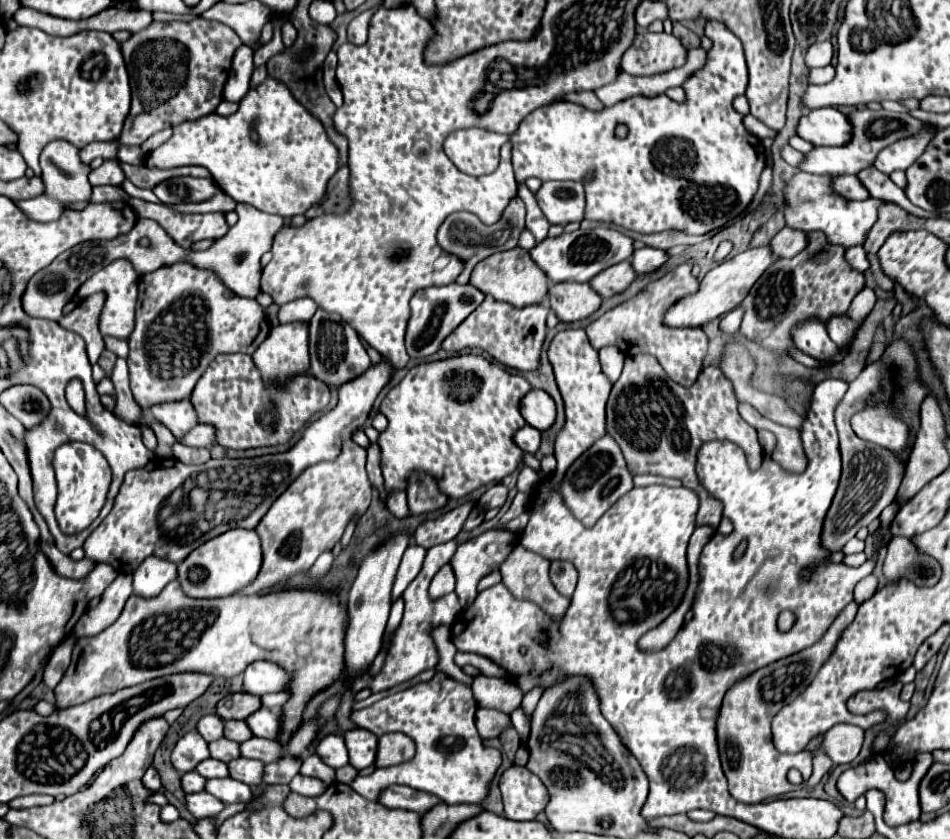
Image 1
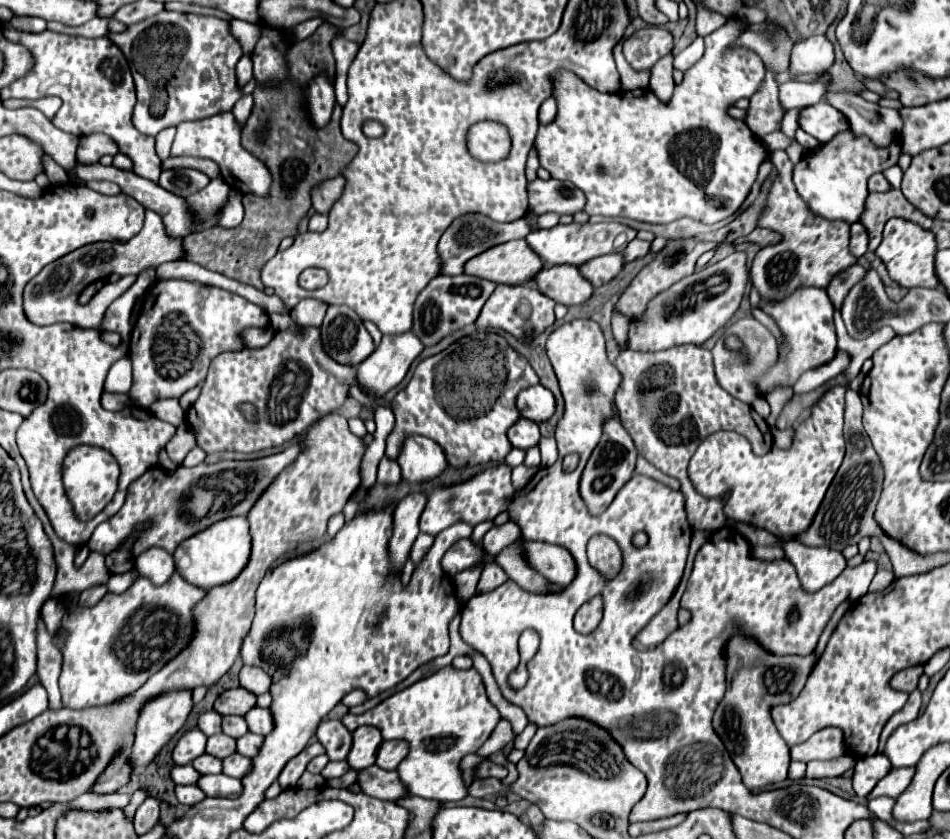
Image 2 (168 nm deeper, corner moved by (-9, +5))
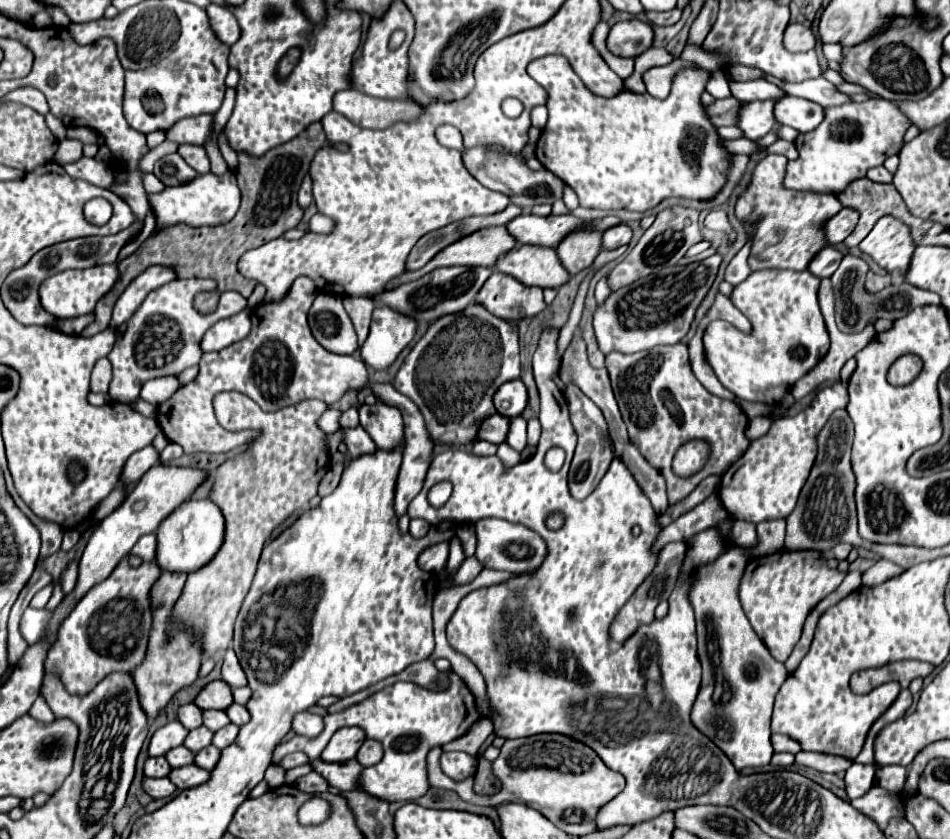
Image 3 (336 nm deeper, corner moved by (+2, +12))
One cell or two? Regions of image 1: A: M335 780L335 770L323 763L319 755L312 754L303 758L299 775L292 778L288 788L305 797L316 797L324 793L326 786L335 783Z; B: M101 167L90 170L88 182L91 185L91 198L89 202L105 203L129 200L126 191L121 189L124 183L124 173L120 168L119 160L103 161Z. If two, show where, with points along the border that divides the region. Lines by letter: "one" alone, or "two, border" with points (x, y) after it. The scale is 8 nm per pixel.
A: two, border (299, 774), (319, 778), (326, 785)
B: two, border (91, 188), (96, 185), (110, 184), (120, 189)

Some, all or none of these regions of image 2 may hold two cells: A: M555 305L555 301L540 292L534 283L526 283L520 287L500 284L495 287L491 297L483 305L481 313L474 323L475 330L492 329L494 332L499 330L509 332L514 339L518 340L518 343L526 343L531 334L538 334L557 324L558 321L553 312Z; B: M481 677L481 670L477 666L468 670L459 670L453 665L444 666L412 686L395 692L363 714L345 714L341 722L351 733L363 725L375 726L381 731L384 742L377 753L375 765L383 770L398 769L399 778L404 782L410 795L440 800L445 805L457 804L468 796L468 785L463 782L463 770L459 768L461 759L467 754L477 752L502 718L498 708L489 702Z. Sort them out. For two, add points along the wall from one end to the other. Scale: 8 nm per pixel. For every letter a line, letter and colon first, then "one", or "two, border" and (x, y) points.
A: one
B: two, border (383, 740), (402, 738), (408, 744), (408, 754), (398, 765), (398, 768)

